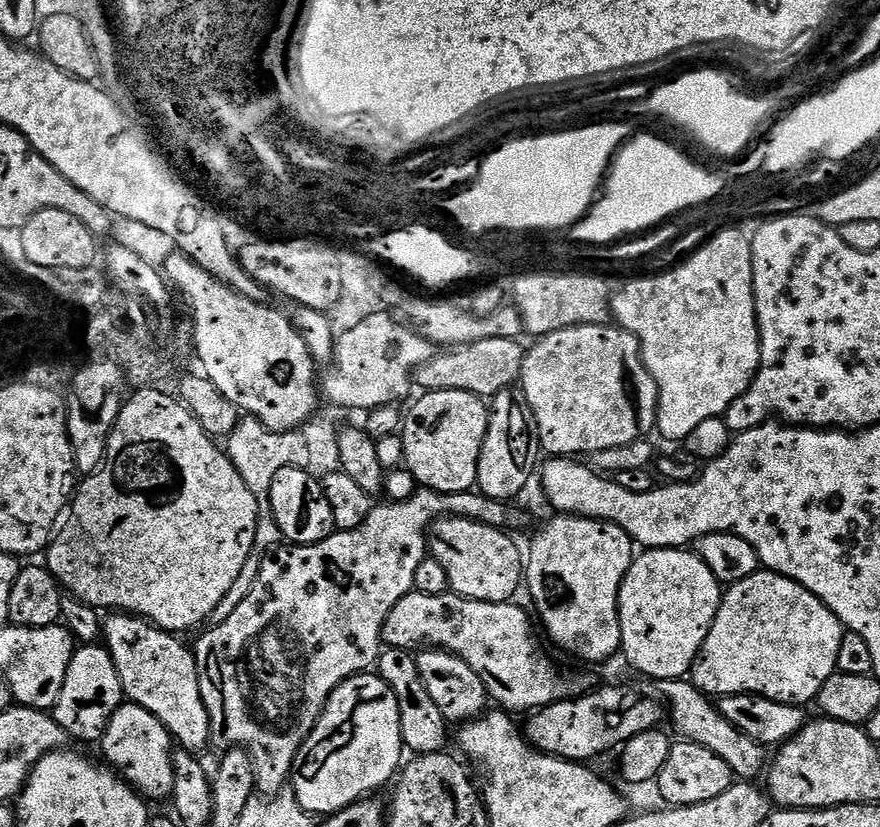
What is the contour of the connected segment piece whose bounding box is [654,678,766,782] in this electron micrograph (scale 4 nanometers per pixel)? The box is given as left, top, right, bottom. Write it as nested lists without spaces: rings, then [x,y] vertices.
[[[691,679],[657,680],[654,688],[657,692],[655,695],[666,705],[667,719],[670,724],[672,720],[677,734],[680,735],[677,737],[681,741],[706,746],[706,750],[718,754],[718,758],[722,758],[722,762],[726,762],[726,766],[730,766],[733,777],[739,778],[741,781],[756,782],[759,781],[759,776],[761,779],[765,775],[765,745],[758,743],[746,734],[742,734],[742,730],[738,730],[738,726],[730,726],[730,722],[726,722],[726,718],[720,713],[719,707],[705,696],[692,683]]]

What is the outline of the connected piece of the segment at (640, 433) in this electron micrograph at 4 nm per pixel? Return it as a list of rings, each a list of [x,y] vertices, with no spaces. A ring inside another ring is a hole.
[[[583,324],[582,326],[570,326],[566,330],[554,330],[554,334],[546,334],[535,341],[533,348],[529,347],[524,354],[524,365],[520,371],[522,397],[528,404],[537,422],[537,430],[540,435],[540,447],[552,458],[584,458],[594,452],[610,450],[614,446],[626,446],[630,442],[639,440],[649,435],[656,427],[656,383],[644,365],[644,359],[640,353],[640,343],[634,334],[630,334],[625,328],[607,324]]]

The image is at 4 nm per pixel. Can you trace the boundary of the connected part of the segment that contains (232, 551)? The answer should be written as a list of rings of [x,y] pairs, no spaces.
[[[156,386],[133,391],[124,401],[120,409],[116,425],[108,439],[108,449],[104,455],[104,462],[97,472],[91,476],[83,477],[75,489],[70,501],[70,511],[66,519],[59,525],[58,531],[53,535],[52,543],[46,549],[46,567],[56,577],[57,584],[69,596],[75,596],[83,604],[97,610],[112,608],[113,613],[138,616],[149,624],[155,624],[164,632],[184,634],[187,628],[199,629],[207,621],[208,615],[230,591],[230,586],[237,581],[251,548],[254,546],[255,528],[259,522],[259,504],[246,486],[238,470],[231,464],[231,458],[223,447],[220,448],[213,437],[206,435],[202,426],[180,403],[175,395],[167,396],[159,392]]]

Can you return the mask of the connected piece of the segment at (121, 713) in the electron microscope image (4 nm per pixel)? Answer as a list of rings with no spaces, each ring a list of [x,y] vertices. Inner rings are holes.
[[[131,702],[121,704],[114,718],[110,718],[110,726],[106,726],[98,748],[104,751],[105,758],[109,760],[107,763],[147,801],[171,801],[174,790],[174,741],[166,726],[162,726],[150,710],[142,710],[142,706]]]

